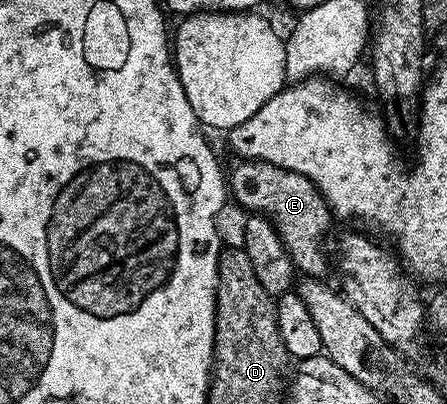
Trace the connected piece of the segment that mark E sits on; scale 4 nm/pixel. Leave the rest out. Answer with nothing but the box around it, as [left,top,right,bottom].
[229,159,333,277]

